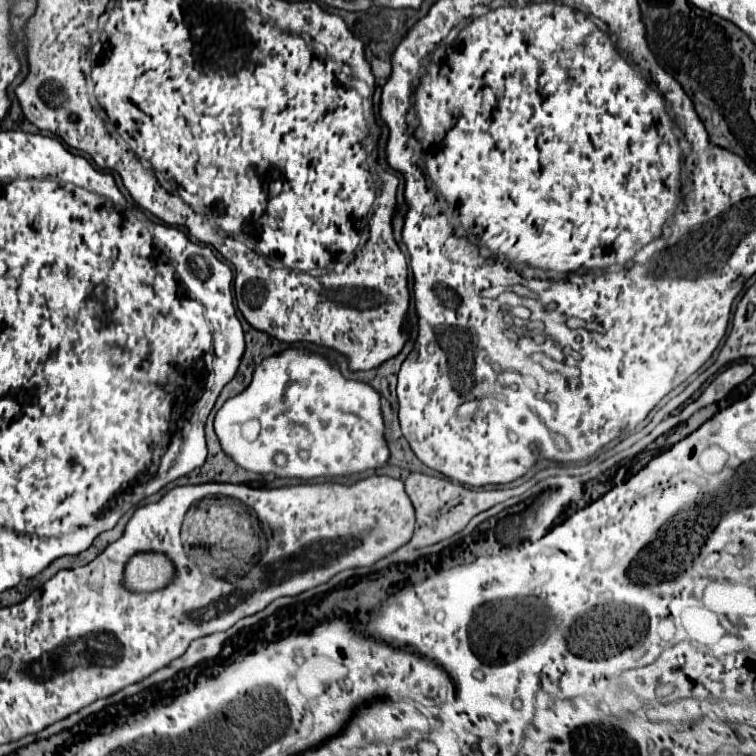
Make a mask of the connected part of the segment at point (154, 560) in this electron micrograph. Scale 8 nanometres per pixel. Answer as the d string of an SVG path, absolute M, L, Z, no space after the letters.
M137 554L125 570L125 584L131 590L151 592L165 586L173 574L173 564L169 564L161 554Z

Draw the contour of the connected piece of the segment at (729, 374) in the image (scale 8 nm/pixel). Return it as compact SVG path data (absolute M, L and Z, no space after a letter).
M733 364L733 366L725 368L721 374L715 376L715 380L701 392L701 396L699 396L697 400L693 400L691 404L687 404L687 406L683 408L681 414L691 416L693 412L701 410L703 406L709 406L709 404L719 402L719 400L725 398L737 384L745 382L753 372L755 372L755 368L753 368L751 364Z

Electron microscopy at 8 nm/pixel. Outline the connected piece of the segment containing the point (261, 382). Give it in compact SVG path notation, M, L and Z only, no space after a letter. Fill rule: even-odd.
M285 350L283 354L269 356L257 372L251 384L235 398L229 398L215 416L215 432L225 454L249 472L275 472L289 478L321 478L321 476L349 476L365 472L367 468L381 468L389 460L389 448L383 438L383 418L379 408L379 394L355 380L345 380L337 366L331 366L323 356L307 350ZM253 424L259 424L257 436L253 436ZM275 454L285 454L287 464L277 466Z

